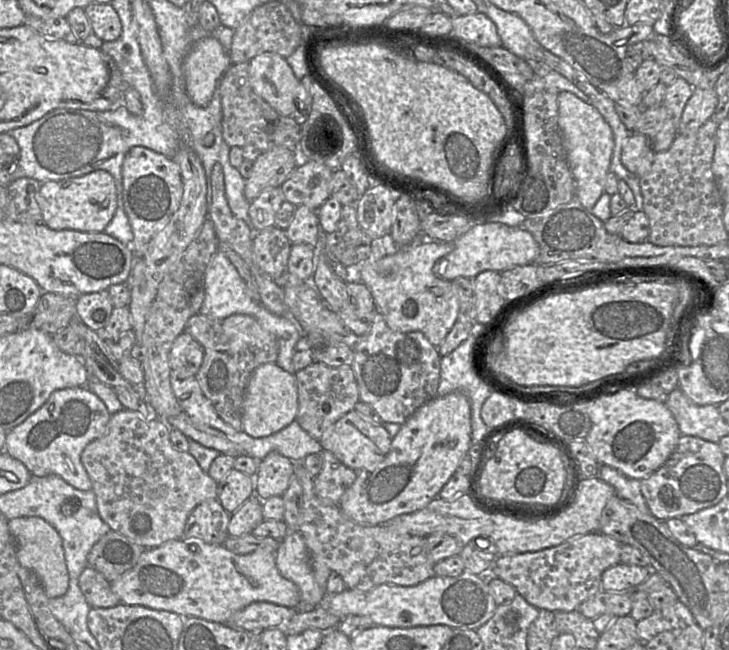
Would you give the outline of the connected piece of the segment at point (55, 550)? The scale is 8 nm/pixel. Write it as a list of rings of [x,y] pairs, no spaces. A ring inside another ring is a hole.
[[[39,517],[12,519],[9,520],[8,527],[16,544],[16,556],[19,564],[38,576],[49,600],[63,596],[69,588],[69,572],[62,539],[57,530]]]

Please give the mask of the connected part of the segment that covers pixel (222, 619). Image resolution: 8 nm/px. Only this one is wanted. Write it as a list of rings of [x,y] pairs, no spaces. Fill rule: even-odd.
[[[200,539],[172,540],[147,549],[133,568],[110,583],[110,588],[123,604],[164,610],[182,617],[201,618],[220,624],[227,624],[235,612],[254,602],[270,602],[297,608],[297,611],[300,603],[298,587],[284,578],[277,568],[275,551],[258,549],[240,555],[230,552],[223,545],[208,544]]]

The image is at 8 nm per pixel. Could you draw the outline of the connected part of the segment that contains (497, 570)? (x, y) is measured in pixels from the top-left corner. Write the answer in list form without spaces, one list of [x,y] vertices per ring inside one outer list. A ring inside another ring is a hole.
[[[592,532],[570,538],[552,548],[521,554],[498,555],[485,578],[497,577],[512,585],[517,594],[542,610],[572,611],[602,591],[603,572],[620,563],[622,544],[616,539]]]

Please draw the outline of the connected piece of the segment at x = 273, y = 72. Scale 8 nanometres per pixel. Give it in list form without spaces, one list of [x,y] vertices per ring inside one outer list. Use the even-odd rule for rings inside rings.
[[[265,52],[248,63],[254,92],[277,113],[289,117],[297,104],[297,88],[304,85],[296,78],[286,58]]]

